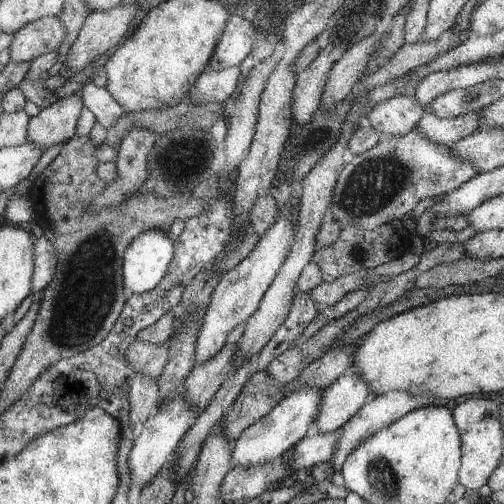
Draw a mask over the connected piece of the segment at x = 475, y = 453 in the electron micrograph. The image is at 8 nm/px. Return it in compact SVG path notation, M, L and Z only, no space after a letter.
M470 398L461 402L451 410L455 425L461 436L461 467L459 483L470 490L479 489L487 484L489 476L498 468L503 453L503 426L501 410L496 402Z

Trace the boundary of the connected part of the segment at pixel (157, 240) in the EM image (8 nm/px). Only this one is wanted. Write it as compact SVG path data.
M164 231L139 234L124 253L124 286L140 294L152 290L174 261L174 237Z

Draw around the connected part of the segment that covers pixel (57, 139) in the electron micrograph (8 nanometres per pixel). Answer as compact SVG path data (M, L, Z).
M74 94L42 109L29 120L27 142L45 151L69 141L77 134L77 122L84 107L83 100Z

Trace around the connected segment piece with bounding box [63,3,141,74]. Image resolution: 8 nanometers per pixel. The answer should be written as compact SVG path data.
M138 3L120 4L105 11L92 11L85 18L77 39L68 51L66 61L63 64L65 69L71 74L80 72L95 60L98 60L100 56L110 52L110 48L120 44L120 40L130 34L140 15Z

